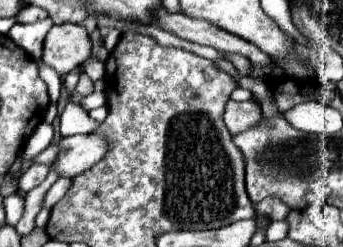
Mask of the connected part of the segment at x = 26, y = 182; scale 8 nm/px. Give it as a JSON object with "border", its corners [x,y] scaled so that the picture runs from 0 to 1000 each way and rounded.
{"border":[[[99,664],[99,672],[87,672],[87,680],[70,696],[70,713],[52,729],[52,761],[58,761],[64,777],[82,777],[82,769],[93,769],[99,753],[111,753],[111,745],[134,721],[134,704],[140,704],[140,680],[134,680],[128,664]]]}

